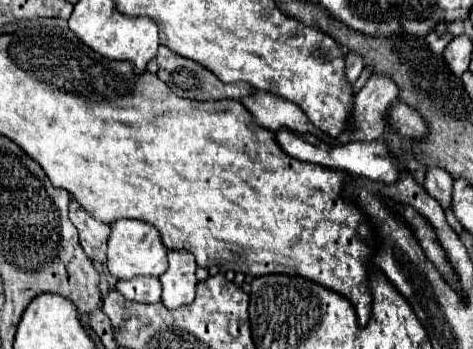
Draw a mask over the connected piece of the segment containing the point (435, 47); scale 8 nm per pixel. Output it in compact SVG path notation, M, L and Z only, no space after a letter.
M431 31L429 35L427 35L427 45L429 45L429 49L433 51L433 53L443 53L443 49L447 47L447 43L451 41L451 33L447 31L447 33L443 33L443 35L439 35L437 31Z

